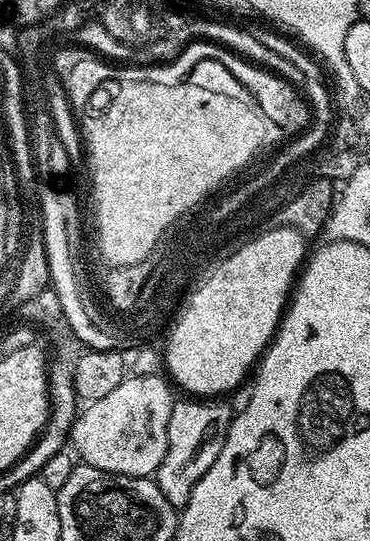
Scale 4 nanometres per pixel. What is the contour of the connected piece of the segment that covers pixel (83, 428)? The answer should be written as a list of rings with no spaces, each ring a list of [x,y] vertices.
[[[160,375],[130,376],[125,378],[122,385],[118,385],[118,389],[113,389],[107,397],[98,397],[98,401],[87,404],[74,421],[70,440],[71,450],[78,456],[79,462],[90,465],[94,469],[119,475],[143,479],[155,476],[157,469],[162,465],[162,457],[166,457],[168,448],[166,429],[170,429],[170,413],[174,402],[173,388],[170,383],[168,388],[167,382],[169,383],[169,380]]]

